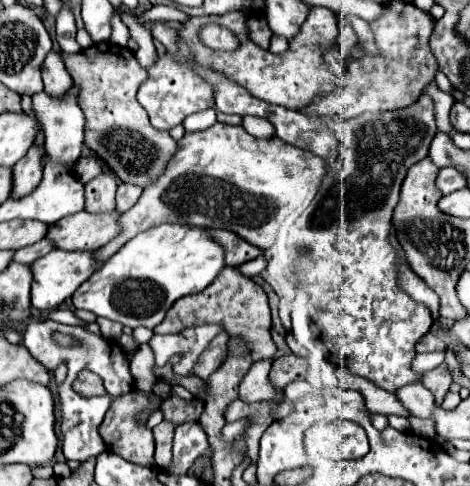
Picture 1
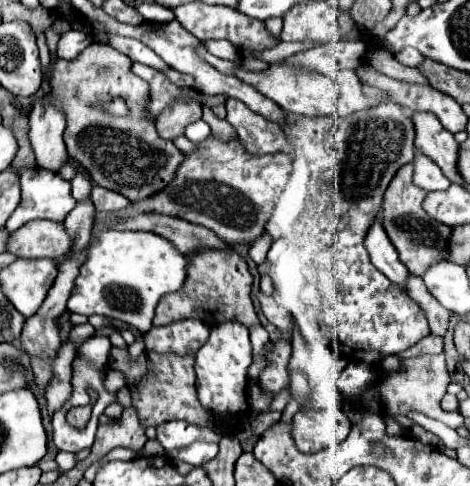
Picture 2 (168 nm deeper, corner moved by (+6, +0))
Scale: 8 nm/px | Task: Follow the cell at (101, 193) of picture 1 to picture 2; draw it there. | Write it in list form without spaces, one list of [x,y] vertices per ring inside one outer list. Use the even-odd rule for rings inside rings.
[[[90,197],[80,201],[68,213],[68,217],[64,219],[64,225],[66,225],[66,231],[74,235],[74,251],[80,251],[82,247],[86,247],[86,243],[90,241],[94,223],[96,223],[96,207]]]

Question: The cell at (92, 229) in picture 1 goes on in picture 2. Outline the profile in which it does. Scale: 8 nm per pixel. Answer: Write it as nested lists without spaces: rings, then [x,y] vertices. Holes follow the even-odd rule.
[[[46,219],[30,221],[10,235],[8,251],[26,259],[60,259],[74,247],[74,239],[66,231],[64,223]]]

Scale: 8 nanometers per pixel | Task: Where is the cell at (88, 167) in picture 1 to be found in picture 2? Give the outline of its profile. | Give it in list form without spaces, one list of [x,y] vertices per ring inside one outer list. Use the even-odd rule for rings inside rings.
[[[78,171],[76,177],[70,181],[72,183],[72,197],[78,201],[78,199],[86,199],[86,195],[90,195],[90,189],[92,189],[92,181],[90,177],[84,173],[84,171]]]

